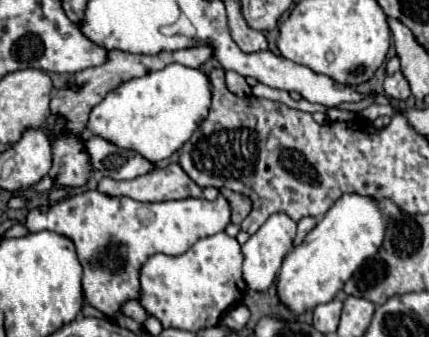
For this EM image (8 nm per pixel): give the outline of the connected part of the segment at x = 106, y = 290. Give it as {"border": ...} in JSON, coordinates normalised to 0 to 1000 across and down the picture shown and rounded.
{"border":[[[203,564],[128,599],[105,629],[77,617],[63,635],[68,688],[119,682],[170,712],[193,789],[193,872],[203,896],[245,938],[277,932],[291,890],[324,878],[324,795],[352,754],[380,748],[413,760],[464,706],[520,688],[534,659],[538,611],[520,576],[501,593],[431,588],[338,605],[291,582],[249,582],[231,564]]]}

